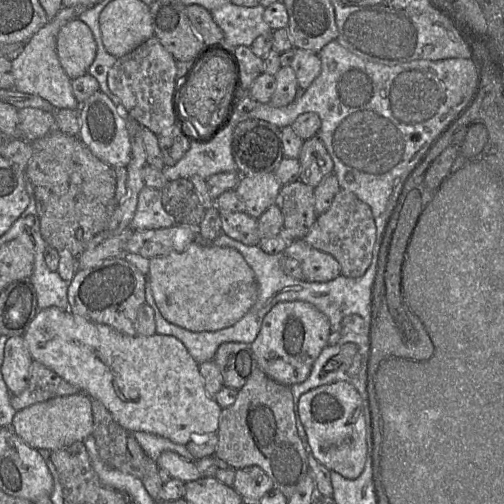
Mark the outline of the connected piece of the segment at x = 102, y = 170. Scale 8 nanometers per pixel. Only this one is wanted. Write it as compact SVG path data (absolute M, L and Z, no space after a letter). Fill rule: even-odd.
M54 128L45 136L31 143L32 156L25 169L33 188L40 233L47 245L59 252L69 251L74 257L84 252L90 240L107 228L117 207L116 177L113 167L96 157L80 140Z

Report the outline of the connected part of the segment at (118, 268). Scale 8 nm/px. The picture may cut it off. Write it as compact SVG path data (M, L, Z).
M124 255L108 258L95 267L78 269L68 284L69 311L95 323L108 325L118 332L135 336L138 309L145 303L145 279Z

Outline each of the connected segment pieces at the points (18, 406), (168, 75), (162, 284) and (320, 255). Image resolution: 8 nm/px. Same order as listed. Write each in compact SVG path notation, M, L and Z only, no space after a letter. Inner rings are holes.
M33 360L30 366L27 388L19 395L11 395L10 403L16 411L50 400L82 391L57 375L54 371Z
M155 36L117 58L107 79L111 92L121 100L125 117L133 118L157 136L175 124L173 93L178 80L176 60Z
M196 240L182 251L149 258L147 278L162 316L191 331L216 331L229 327L258 299L255 273L239 251L208 246Z
M290 239L284 254L299 262L306 281L327 282L341 274L333 256L312 247L305 239Z

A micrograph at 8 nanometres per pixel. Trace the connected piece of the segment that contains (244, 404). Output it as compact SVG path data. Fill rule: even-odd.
M260 367L238 390L234 404L221 410L216 434L218 458L233 469L260 467L287 499L310 473L307 451L297 430L291 386L270 378Z

